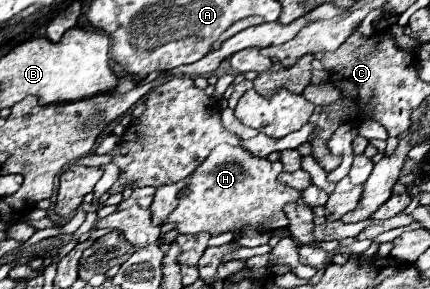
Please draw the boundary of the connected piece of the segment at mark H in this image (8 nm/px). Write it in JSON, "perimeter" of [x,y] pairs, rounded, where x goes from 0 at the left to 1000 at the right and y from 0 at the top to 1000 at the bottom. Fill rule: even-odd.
{"perimeter":[[[507,502],[488,543],[442,606],[442,626],[433,640],[428,675],[414,689],[414,716],[395,737],[391,772],[409,772],[419,806],[488,806],[488,813],[512,813],[521,799],[535,799],[544,813],[567,813],[577,799],[637,799],[656,792],[670,779],[670,751],[660,737],[660,709],[674,696],[698,689],[698,661],[656,640],[642,612],[656,599],[651,557],[623,557],[581,536],[563,509],[535,509],[535,502]]]}

